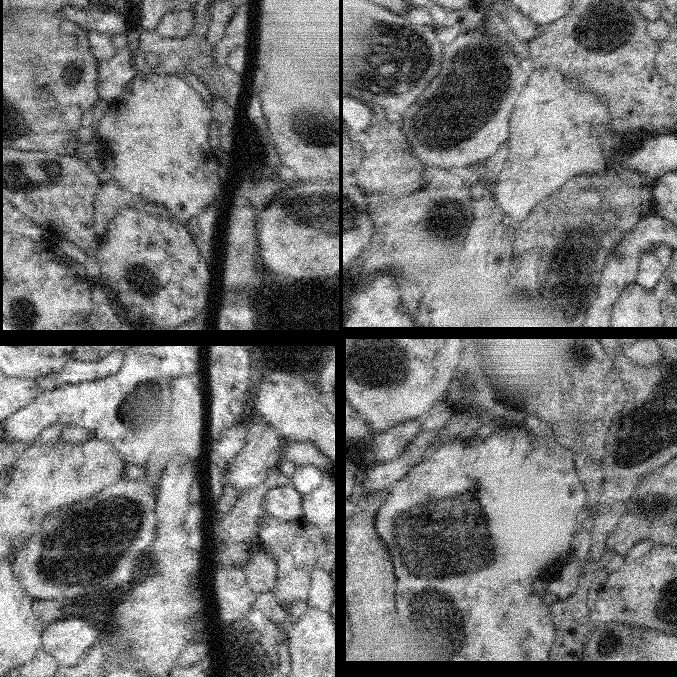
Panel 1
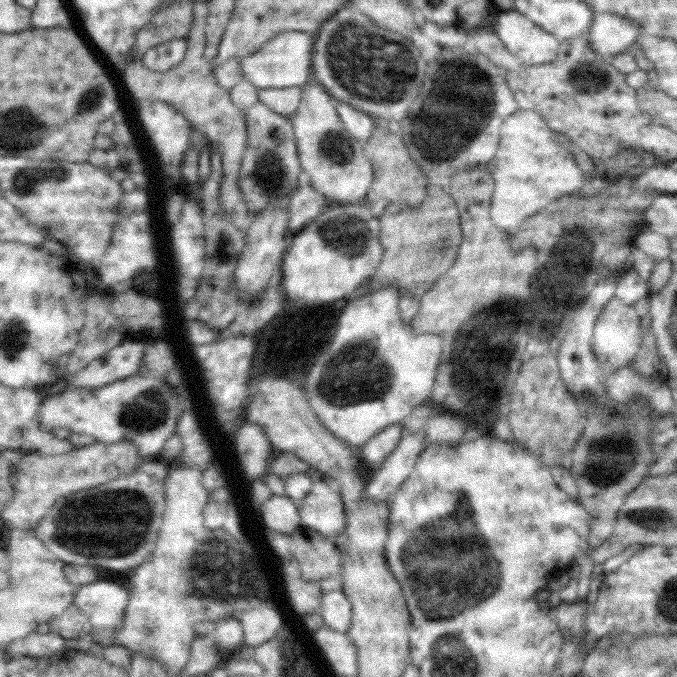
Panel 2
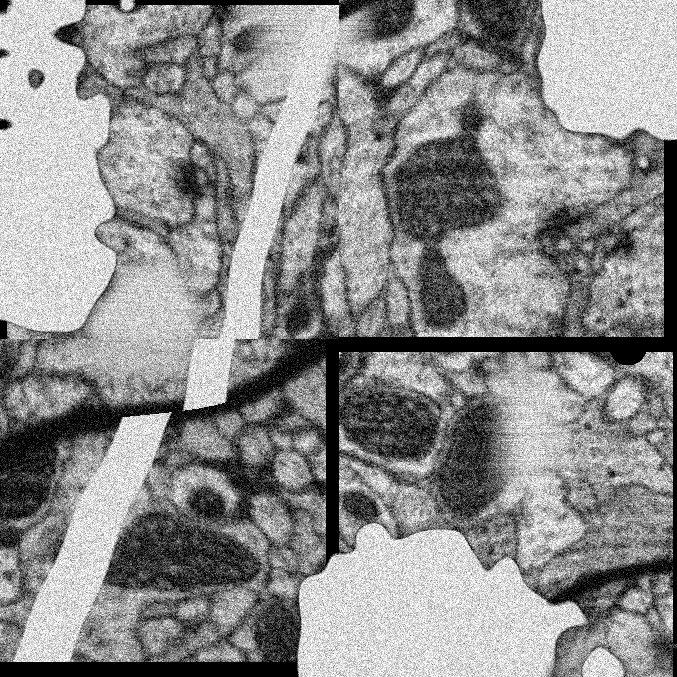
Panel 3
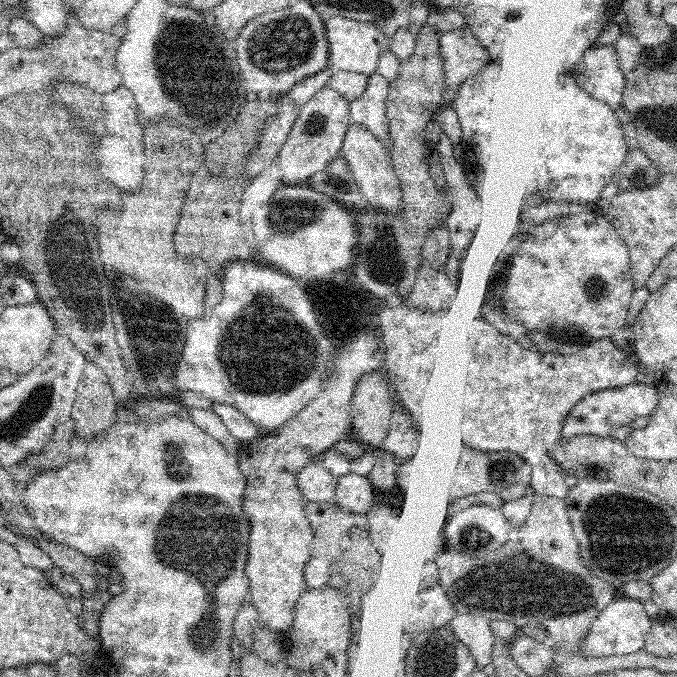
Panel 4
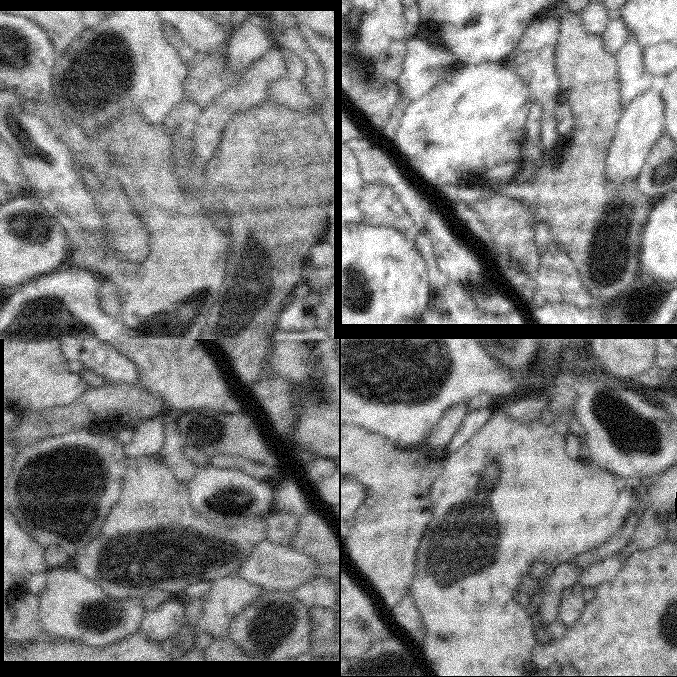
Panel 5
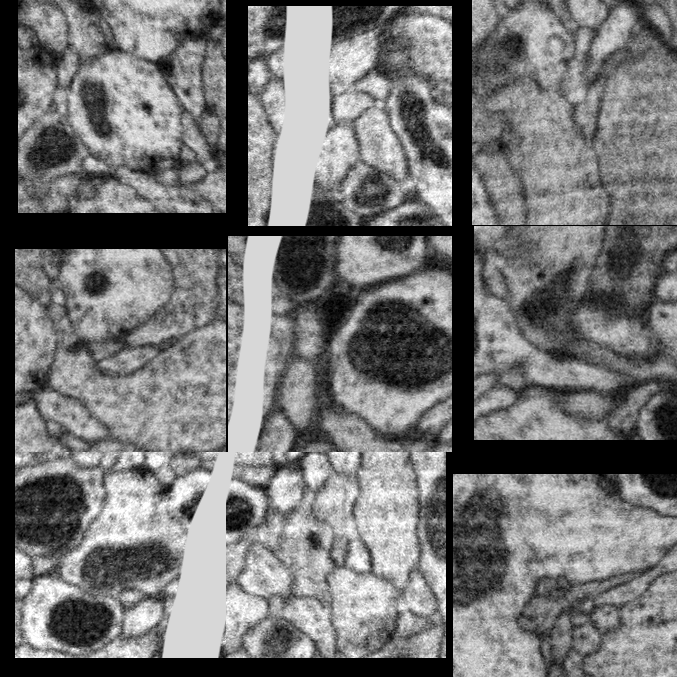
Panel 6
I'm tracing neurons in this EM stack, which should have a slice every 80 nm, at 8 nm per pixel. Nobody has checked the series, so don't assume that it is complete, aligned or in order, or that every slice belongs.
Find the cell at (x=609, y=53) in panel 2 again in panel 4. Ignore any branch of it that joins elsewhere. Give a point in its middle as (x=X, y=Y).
(x=44, y=9)

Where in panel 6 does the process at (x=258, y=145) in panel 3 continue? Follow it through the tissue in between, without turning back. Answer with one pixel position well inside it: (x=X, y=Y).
(x=276, y=101)

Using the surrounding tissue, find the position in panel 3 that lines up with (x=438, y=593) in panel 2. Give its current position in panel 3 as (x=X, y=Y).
(x=421, y=212)

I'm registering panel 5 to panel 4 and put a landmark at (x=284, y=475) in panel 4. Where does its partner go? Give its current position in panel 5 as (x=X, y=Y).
(x=384, y=490)

